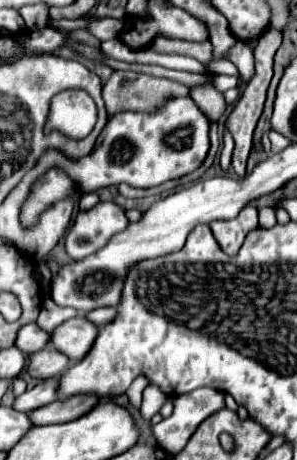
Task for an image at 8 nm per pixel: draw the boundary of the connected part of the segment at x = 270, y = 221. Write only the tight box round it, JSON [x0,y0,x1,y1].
[258,206,277,228]

